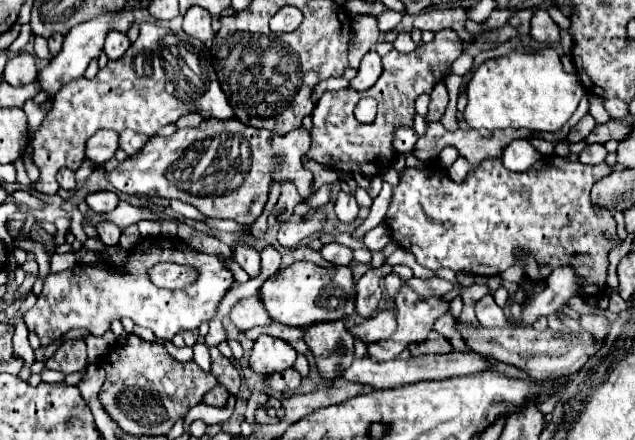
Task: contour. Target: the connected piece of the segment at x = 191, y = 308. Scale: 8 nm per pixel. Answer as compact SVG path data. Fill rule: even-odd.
M152 238L132 248L120 268L76 262L70 270L50 274L36 306L24 314L24 322L30 332L38 334L42 346L62 340L62 336L72 328L86 328L90 334L102 336L110 330L112 320L122 318L130 318L134 324L150 328L158 340L172 340L180 330L194 330L202 322L214 318L216 306L232 282L232 272L216 256L202 254L178 238ZM144 262L148 262L148 268L158 262L196 266L200 270L200 278L184 290L164 290L148 280Z

